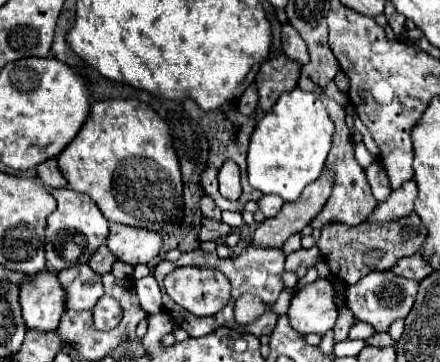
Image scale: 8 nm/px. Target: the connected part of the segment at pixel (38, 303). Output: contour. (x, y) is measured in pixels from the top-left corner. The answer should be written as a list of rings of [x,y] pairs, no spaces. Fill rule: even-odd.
[[[54,269],[42,271],[30,277],[30,281],[24,281],[20,285],[20,303],[28,327],[54,331],[66,311],[66,293],[62,293],[58,273]],[[48,291],[54,291],[54,295]]]

